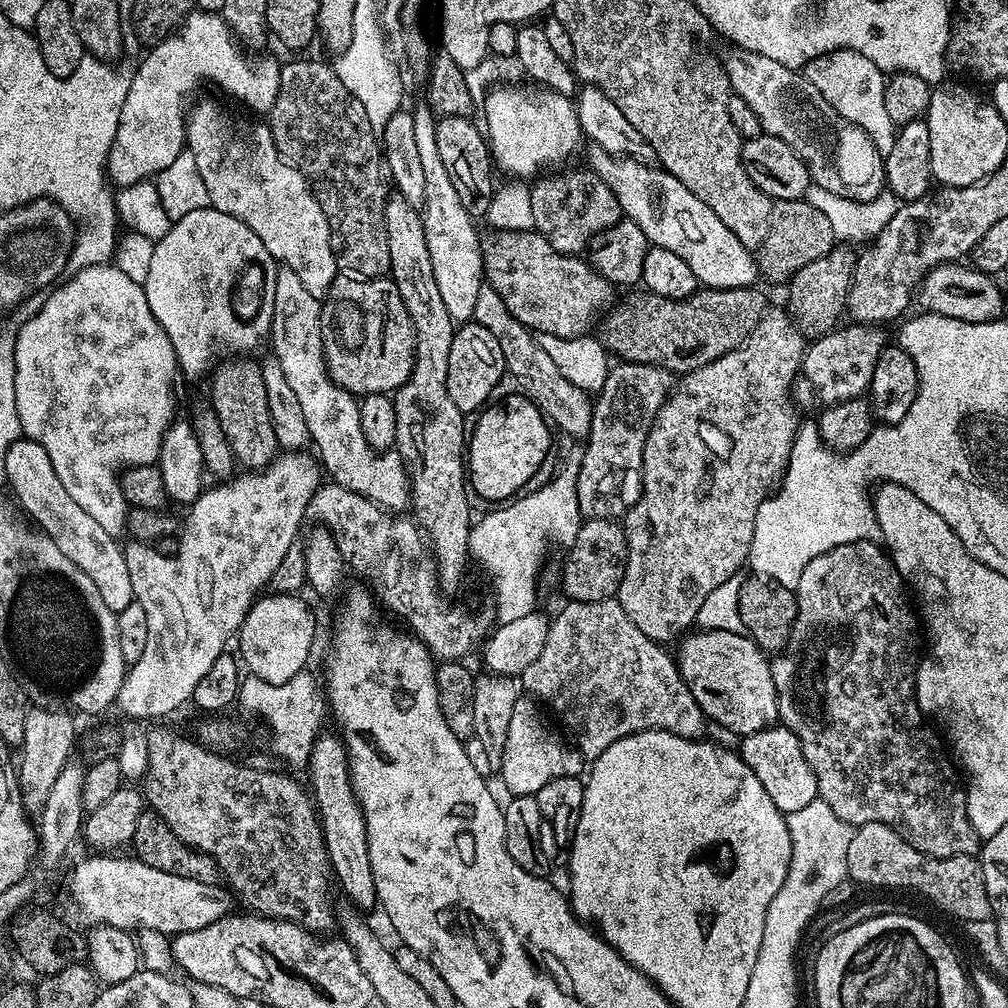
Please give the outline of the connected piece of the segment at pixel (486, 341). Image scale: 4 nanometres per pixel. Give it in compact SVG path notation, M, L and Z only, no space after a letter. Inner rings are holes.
M475 322L461 323L452 333L450 362L446 366L446 390L450 390L454 406L458 406L458 410L465 414L479 413L493 399L492 391L505 376L502 347L497 339L486 326Z

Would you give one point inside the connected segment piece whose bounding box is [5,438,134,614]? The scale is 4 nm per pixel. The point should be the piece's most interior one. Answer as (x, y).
(31, 475)

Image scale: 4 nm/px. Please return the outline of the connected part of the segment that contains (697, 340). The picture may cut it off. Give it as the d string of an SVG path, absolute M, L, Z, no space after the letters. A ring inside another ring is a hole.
M756 286L701 287L683 300L651 294L621 299L603 317L598 336L605 349L613 357L620 356L616 358L621 361L653 364L673 374L692 372L722 358L743 344L755 330L770 308L767 298L758 289Z

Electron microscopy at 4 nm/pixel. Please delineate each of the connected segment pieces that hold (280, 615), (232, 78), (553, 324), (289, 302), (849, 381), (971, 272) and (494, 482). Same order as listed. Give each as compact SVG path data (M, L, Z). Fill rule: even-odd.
M277 592L271 595L259 597L243 620L238 633L238 654L253 677L282 685L307 667L316 634L316 618L299 595Z
M199 10L189 12L184 17L184 23L172 35L160 41L158 51L160 51L160 56L164 60L159 60L152 53L155 51L145 51L148 53L145 54L144 61L137 66L136 73L131 73L126 102L124 103L125 108L122 110L118 122L118 132L124 132L124 128L148 128L148 124L164 124L164 120L176 120L176 132L180 132L180 123L186 120L186 116L183 111L176 109L176 96L172 92L194 91L203 72L208 76L212 76L213 82L222 91L229 92L236 100L244 100L246 107L253 108L254 111L260 112L260 114L267 114L278 98L280 64L277 61L272 61L268 56L262 57L261 60L255 60L252 57L255 55L245 51L236 37L232 35L232 32L228 29L228 23L224 21L221 13Z
M520 230L520 264L524 268L540 268L540 272L524 272L524 276L519 276L515 280L492 279L492 268L496 264L484 264L484 278L486 284L502 296L502 301L506 302L510 313L518 318L518 322L531 329L533 333L544 333L548 336L557 335L560 340L574 340L584 338L589 335L592 327L595 329L601 323L602 317L617 303L618 296L615 296L614 285L608 281L600 272L592 267L587 259L579 255L567 256L561 252L553 252L550 242L540 232L535 230Z
M285 267L276 273L276 285L270 290L270 299L274 302L270 352L278 358L282 374L302 406L311 443L320 451L318 460L323 471L332 475L329 476L331 483L365 496L377 508L392 514L403 513L400 511L409 507L412 498L412 482L405 457L396 450L377 450L368 445L362 434L357 397L328 377L320 329L321 301L302 286L298 274Z
M848 322L845 328L837 327L835 331L813 339L804 349L800 375L796 377L795 403L801 409L823 410L863 397L869 391L875 364L886 347L884 331L883 327L874 324Z
M955 262L955 263L946 263L946 264L940 264L936 268L930 269L926 275L924 275L923 280L920 281L915 293L914 293L914 300L915 303L918 305L921 304L921 309L927 310L931 315L934 316L945 316L946 318L958 318L962 322L986 322L987 320L998 320L1001 319L1005 315L1004 312L1004 296L1002 293L1000 293L1000 288L998 285L995 284L993 277L989 275L987 272L980 271L979 268L975 266L969 266L967 268L966 263L964 262Z
M521 394L522 396L508 396L505 398L505 400L497 399L495 402L489 403L487 407L483 409L475 417L476 420L476 429L471 429L470 432L470 439L467 441L466 444L466 468L467 471L470 473L470 488L473 493L476 492L478 495L481 496L484 500L496 500L492 502L508 502L513 499L519 493L521 490L527 489L529 485L533 483L532 475L535 474L536 471L539 470L540 467L544 464L544 459L548 456L548 447L552 444L552 436L550 433L548 433L548 428L550 429L549 421L546 419L546 417L543 415L543 413L540 412L540 409L536 407L536 405L533 403L531 399L527 395Z

